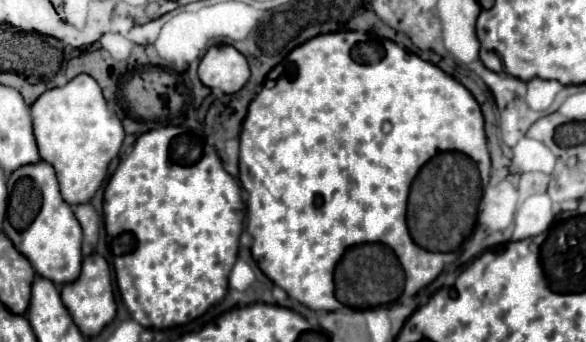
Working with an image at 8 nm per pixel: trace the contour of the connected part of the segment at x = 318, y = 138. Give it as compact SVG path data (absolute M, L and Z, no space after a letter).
M338 31L338 33L326 33L318 35L316 39L310 39L308 43L302 43L296 47L288 59L280 65L276 65L264 85L262 91L254 97L254 101L248 107L248 115L244 119L244 127L240 133L239 176L242 187L248 191L248 225L246 231L252 237L252 255L258 263L258 267L276 283L280 285L292 299L300 301L302 305L314 309L314 311L336 311L342 307L342 303L334 297L334 267L340 261L342 253L360 243L388 243L396 255L400 255L400 263L406 271L406 287L404 295L410 297L428 283L432 283L446 263L452 263L457 255L455 253L434 253L424 251L418 247L410 237L406 223L407 201L410 187L414 178L418 175L420 167L426 161L436 155L436 151L460 151L466 155L472 155L481 173L490 169L490 155L488 155L487 139L484 131L484 118L480 105L472 97L472 93L446 75L440 67L422 61L418 55L408 53L406 49L398 47L394 41L378 39L378 37L364 37L360 39L356 31Z

